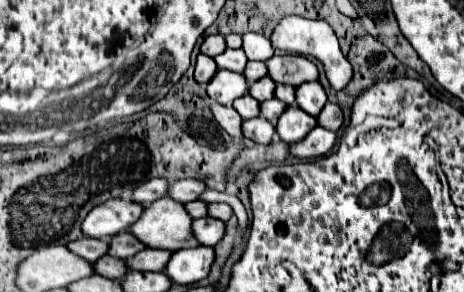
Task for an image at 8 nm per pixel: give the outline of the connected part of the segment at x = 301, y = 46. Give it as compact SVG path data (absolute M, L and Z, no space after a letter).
M283 17L271 35L271 43L275 49L281 49L285 53L299 53L305 57L317 57L325 65L327 79L335 91L345 89L353 77L353 67L341 53L335 31L325 21L313 21L313 19L305 19L305 17Z

